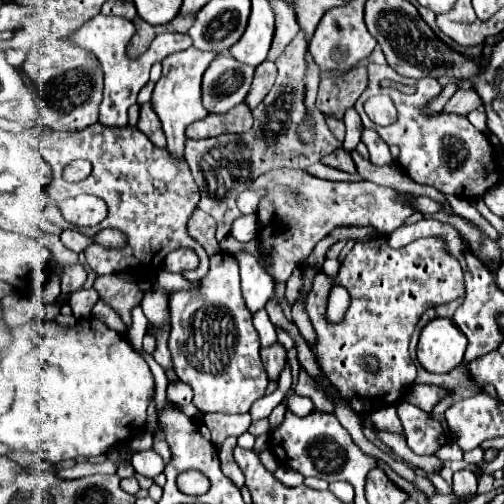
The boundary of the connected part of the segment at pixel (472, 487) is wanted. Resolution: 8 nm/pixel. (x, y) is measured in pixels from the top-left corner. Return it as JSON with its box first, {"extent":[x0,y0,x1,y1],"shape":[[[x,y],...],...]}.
{"extent":[452,470,476,496],"shape":[[[460,470],[454,472],[454,480],[452,480],[452,488],[458,496],[466,496],[466,494],[476,494],[476,476],[472,470]]]}

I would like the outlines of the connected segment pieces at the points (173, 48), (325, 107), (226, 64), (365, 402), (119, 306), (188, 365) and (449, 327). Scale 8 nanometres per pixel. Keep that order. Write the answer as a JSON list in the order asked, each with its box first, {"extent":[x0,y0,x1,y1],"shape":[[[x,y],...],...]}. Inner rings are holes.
[{"extent":[72,14,192,126],"shape":[[[98,14],[90,22],[86,22],[80,30],[76,30],[72,36],[72,42],[76,42],[78,46],[82,46],[86,50],[92,50],[104,68],[104,98],[100,104],[100,124],[126,126],[128,108],[132,104],[136,104],[136,96],[138,96],[140,88],[148,82],[152,64],[162,62],[168,55],[192,46],[192,38],[188,38],[188,34],[166,32],[156,36],[144,54],[140,54],[138,58],[130,58],[126,52],[126,46],[134,34],[136,34],[136,28],[130,20]]]},{"extent":[316,66,368,118],"shape":[[[354,66],[344,74],[322,76],[316,96],[316,108],[324,116],[344,118],[344,112],[354,106],[358,96],[368,88],[366,66]]]},{"extent":[202,52,254,114],"shape":[[[228,52],[218,54],[202,80],[202,100],[208,112],[222,114],[240,104],[252,84],[254,66],[236,62]]]},{"extent":[304,234,464,416],"shape":[[[380,234],[380,238],[372,238],[372,242],[356,242],[354,248],[344,258],[336,278],[326,276],[320,270],[320,274],[316,274],[316,282],[312,282],[312,290],[308,292],[308,298],[304,300],[306,314],[316,332],[316,344],[310,350],[314,352],[322,376],[326,378],[328,384],[332,384],[340,392],[340,396],[346,402],[352,402],[348,406],[358,416],[366,416],[378,408],[394,406],[398,400],[402,400],[404,392],[408,390],[408,386],[414,384],[416,378],[416,366],[412,364],[408,354],[408,342],[422,312],[438,304],[452,302],[462,294],[464,294],[464,272],[460,268],[460,262],[456,258],[450,258],[450,254],[444,250],[444,244],[438,238],[418,238],[416,242],[410,242],[408,246],[402,246],[398,250],[392,250],[388,246],[388,236],[384,234]],[[336,282],[348,290],[350,304],[344,318],[338,324],[332,324],[326,318],[326,302],[328,302],[330,288]],[[364,354],[376,356],[382,362],[380,374],[364,372],[362,368]]]},{"extent":[94,276,144,328],"shape":[[[98,276],[94,288],[98,290],[100,298],[110,304],[120,314],[122,322],[130,328],[130,310],[142,302],[144,292],[130,280],[122,280],[118,276]]]},{"extent":[168,252,268,414],"shape":[[[222,252],[220,258],[218,262],[218,254],[210,256],[210,272],[202,278],[202,288],[198,292],[170,294],[174,326],[170,330],[168,348],[174,372],[194,390],[192,404],[202,414],[244,414],[254,400],[264,396],[268,374],[260,360],[260,340],[252,326],[252,314],[244,306],[240,292],[236,260],[226,252]]]},{"extent":[418,318,466,374],"shape":[[[434,318],[420,332],[418,360],[434,374],[446,374],[464,362],[466,338],[450,318]]]}]

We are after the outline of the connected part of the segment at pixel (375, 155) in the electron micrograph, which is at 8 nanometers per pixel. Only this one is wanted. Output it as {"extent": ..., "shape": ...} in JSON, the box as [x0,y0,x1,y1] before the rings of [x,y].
{"extent":[364,130,392,166],"shape":[[[364,130],[364,144],[370,152],[370,162],[376,166],[386,166],[392,164],[392,154],[388,150],[388,144],[374,132],[374,130]]]}

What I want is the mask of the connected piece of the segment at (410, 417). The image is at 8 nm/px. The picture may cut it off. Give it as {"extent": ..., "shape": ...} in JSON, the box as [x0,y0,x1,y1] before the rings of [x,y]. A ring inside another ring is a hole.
{"extent":[396,402,442,454],"shape":[[[400,402],[396,410],[410,450],[414,454],[434,454],[440,448],[438,436],[442,432],[442,424],[408,402]]]}

